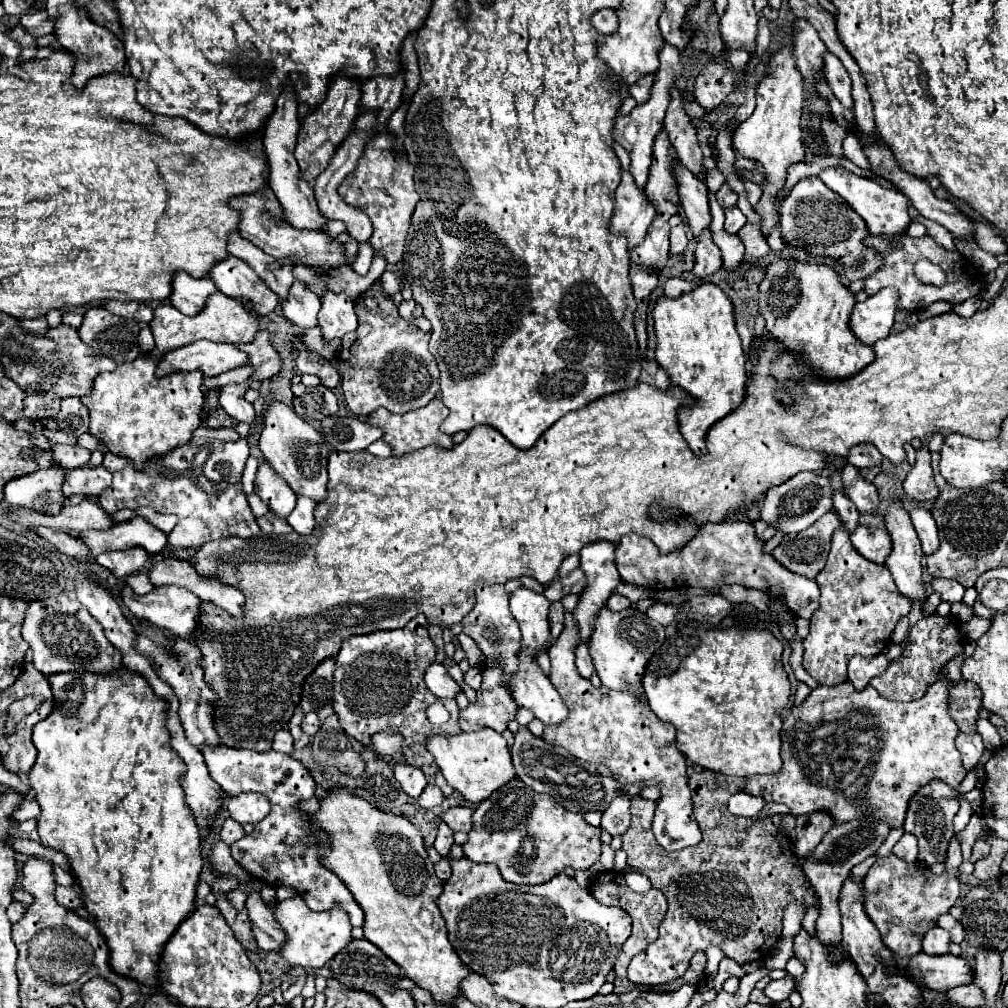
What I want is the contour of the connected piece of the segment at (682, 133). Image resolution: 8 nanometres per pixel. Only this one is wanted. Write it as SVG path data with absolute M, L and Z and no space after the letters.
M677 87L671 89L671 103L669 103L669 109L667 109L667 115L665 115L663 129L667 131L671 145L677 149L677 155L685 163L685 167L697 179L705 181L707 179L707 169L703 165L703 153L701 153L699 141L697 141L697 131L691 125L687 113L683 111Z

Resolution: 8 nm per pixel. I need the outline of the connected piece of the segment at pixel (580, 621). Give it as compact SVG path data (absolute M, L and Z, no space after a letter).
M607 541L589 543L587 551L579 553L581 555L581 571L585 573L585 579L587 579L585 589L579 593L579 603L573 609L573 617L575 617L577 627L579 627L579 643L589 641L599 611L605 607L607 599L611 597L611 593L615 591L615 587L621 583L621 577L619 577L619 573L615 569L615 555L613 553L615 553L615 545L607 543Z

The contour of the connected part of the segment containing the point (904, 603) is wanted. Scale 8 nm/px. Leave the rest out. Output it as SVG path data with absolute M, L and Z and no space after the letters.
M841 527L833 533L833 543L831 543L831 551L827 557L827 565L815 577L815 581L821 589L821 601L819 601L819 609L811 617L811 631L803 641L803 645L805 645L803 667L821 685L839 685L839 683L847 681L847 663L853 655L871 657L871 655L879 655L879 653L887 651L887 647L891 643L891 633L893 633L897 621L901 617L907 617L911 611L911 601L907 601L907 597L903 597L897 591L891 571L885 565L871 563L855 551L855 547L849 541L849 533Z

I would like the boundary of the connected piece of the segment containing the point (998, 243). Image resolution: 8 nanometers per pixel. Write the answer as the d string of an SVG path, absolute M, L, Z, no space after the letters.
M977 223L977 225L979 225L977 231L975 231L975 235L977 235L977 245L979 245L983 251L987 251L987 253L991 253L991 255L1001 255L1001 253L1007 251L1005 241L1001 239L1001 235L999 235L993 227L989 227L989 225L985 225L985 223Z

